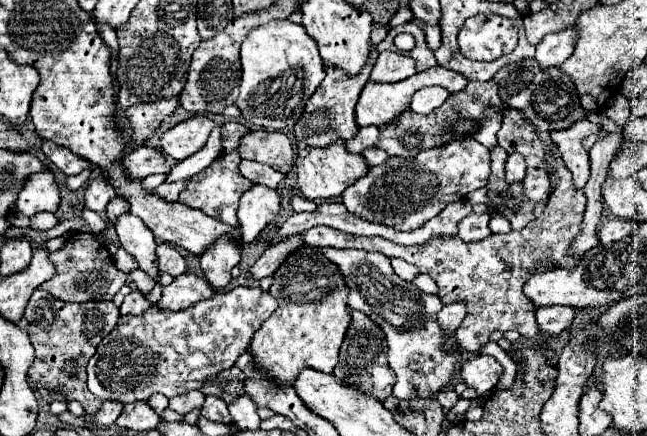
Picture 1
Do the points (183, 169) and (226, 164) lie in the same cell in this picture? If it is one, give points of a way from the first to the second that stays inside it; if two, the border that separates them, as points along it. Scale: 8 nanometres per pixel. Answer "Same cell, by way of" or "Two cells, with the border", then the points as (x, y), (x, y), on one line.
Two cells, with the border (190, 178), (197, 175), (197, 173), (202, 173), (223, 152)

